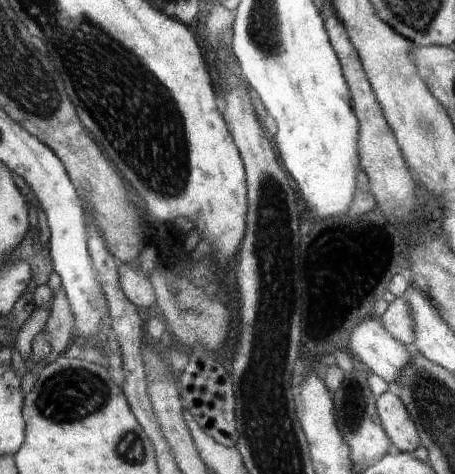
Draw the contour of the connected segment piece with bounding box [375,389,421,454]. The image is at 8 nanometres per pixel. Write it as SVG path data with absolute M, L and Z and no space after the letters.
M390 389L376 399L376 408L382 428L390 442L401 453L411 453L421 446L416 425L408 409L396 393Z

